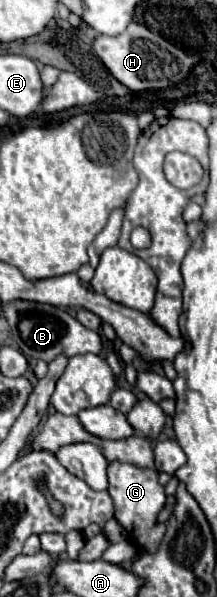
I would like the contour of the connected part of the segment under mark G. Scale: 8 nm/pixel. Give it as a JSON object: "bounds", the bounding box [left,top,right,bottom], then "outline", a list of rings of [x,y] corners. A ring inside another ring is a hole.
{"bounds":[107,462,165,554],"outline":[[[111,462],[107,468],[107,478],[109,478],[109,496],[113,498],[115,504],[115,514],[113,518],[123,526],[127,532],[129,540],[139,546],[143,554],[153,554],[157,546],[161,544],[161,538],[165,536],[165,524],[157,522],[157,514],[165,506],[165,490],[159,484],[157,472],[155,470],[141,470],[139,466],[133,464],[123,464],[123,462]]]}

